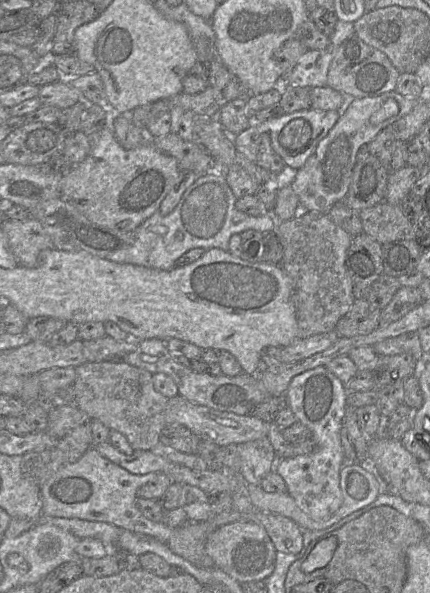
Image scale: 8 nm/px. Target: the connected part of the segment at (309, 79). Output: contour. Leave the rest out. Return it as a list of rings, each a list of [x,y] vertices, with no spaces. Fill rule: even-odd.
[[[307,50],[288,74],[288,84],[305,88],[327,86],[332,59],[330,50]]]

